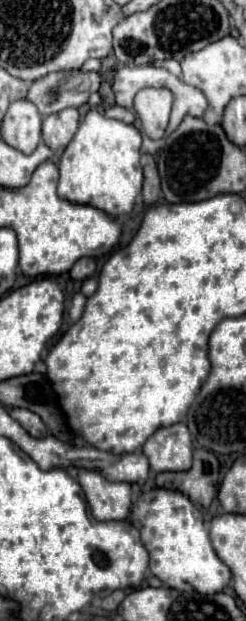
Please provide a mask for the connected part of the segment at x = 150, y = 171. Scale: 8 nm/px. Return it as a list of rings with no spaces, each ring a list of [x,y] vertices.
[[[143,155],[141,157],[141,165],[145,171],[145,181],[143,181],[143,201],[145,205],[153,205],[159,201],[161,197],[161,187],[159,187],[159,173],[157,173],[157,165],[155,159],[151,155]]]

